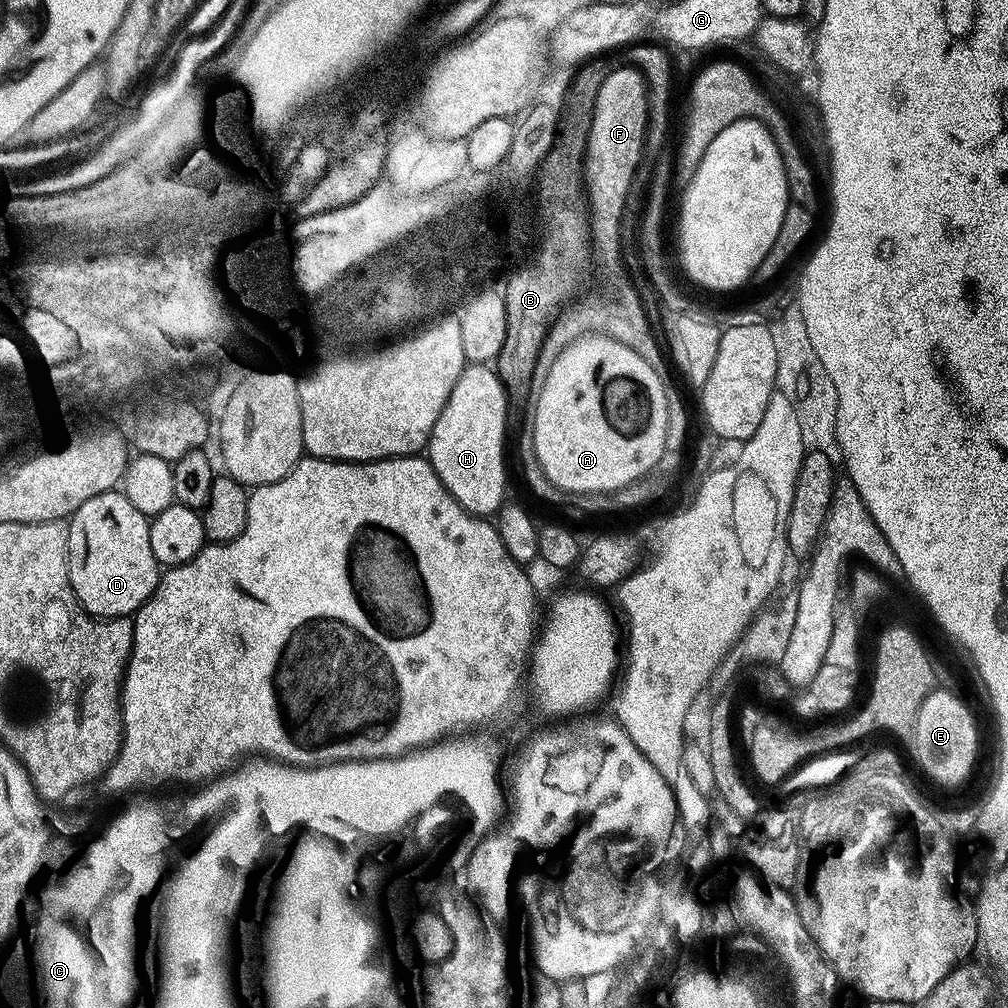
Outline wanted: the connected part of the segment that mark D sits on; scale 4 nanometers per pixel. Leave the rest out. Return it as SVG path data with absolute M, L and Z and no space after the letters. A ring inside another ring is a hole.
M113 490L100 493L94 498L90 498L89 501L84 502L82 506L78 506L76 512L73 512L70 519L67 521L67 525L68 573L70 574L70 586L74 590L78 602L88 611L88 615L97 618L115 618L118 616L131 617L133 614L139 612L140 607L152 597L152 591L160 584L160 577L162 575L162 565L154 558L154 549L150 547L149 517L144 516L142 510L138 510L138 506L134 506L134 502L130 502L130 498L124 496L123 491Z

